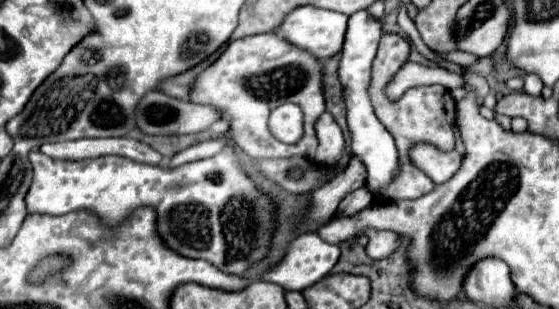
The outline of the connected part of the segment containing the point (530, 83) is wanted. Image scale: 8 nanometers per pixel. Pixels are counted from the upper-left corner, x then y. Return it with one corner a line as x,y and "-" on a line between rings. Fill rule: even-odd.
529,74
529,76
525,76
525,86
523,86
523,90
527,92
527,94
531,94
531,96
541,96
541,78
537,78
535,74

